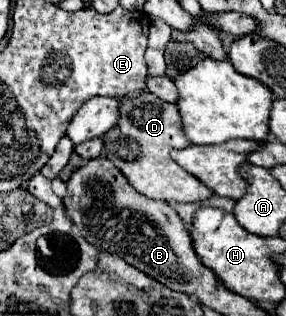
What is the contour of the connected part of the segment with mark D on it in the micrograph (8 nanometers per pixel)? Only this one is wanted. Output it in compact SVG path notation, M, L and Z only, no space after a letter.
M153 93L121 99L119 121L103 135L103 155L109 157L109 161L129 179L129 183L139 193L147 195L149 199L161 199L165 203L193 203L205 201L213 195L193 175L169 159L171 149L183 149L187 145L189 141L185 139L177 107L157 99Z

